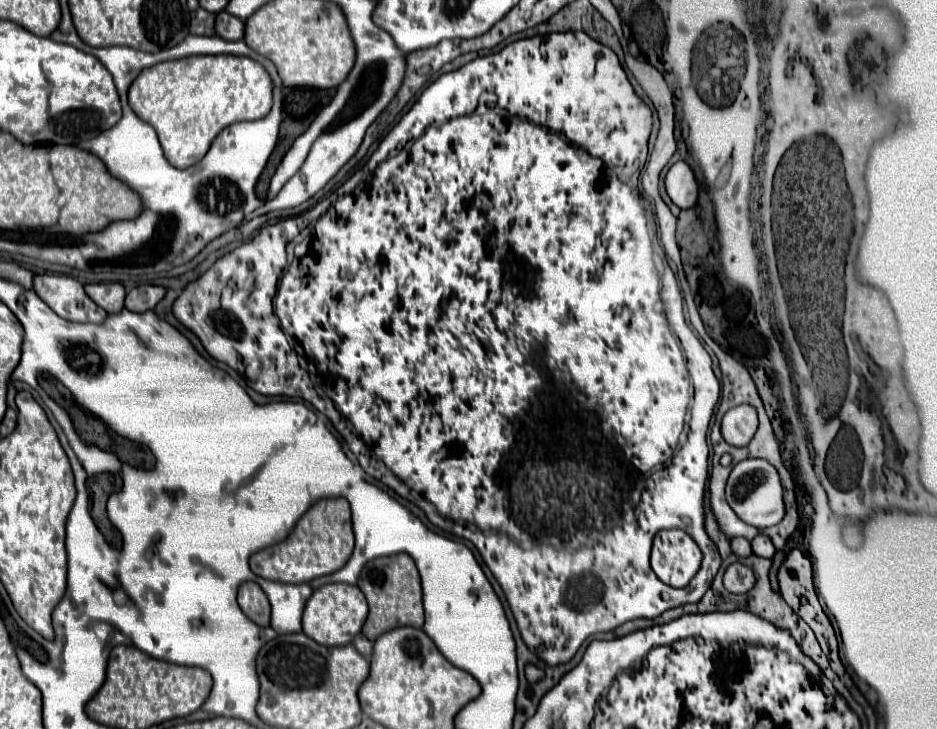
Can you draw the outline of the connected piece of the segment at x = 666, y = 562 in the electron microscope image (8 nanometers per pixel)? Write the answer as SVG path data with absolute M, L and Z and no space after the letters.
M680 529L659 531L653 541L651 567L669 587L685 587L697 573L701 551L695 541Z

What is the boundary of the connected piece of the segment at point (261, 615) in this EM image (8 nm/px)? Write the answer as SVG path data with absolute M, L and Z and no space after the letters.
M253 581L241 583L237 601L239 601L239 607L243 609L243 613L251 621L255 621L261 627L269 625L269 601L257 583L253 583Z

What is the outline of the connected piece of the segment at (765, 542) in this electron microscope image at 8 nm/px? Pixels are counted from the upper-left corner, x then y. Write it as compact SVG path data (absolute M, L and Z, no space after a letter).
M757 535L755 539L751 539L751 549L753 549L753 553L759 555L759 557L773 557L773 553L775 553L773 543L771 543L769 537L765 537L765 535Z

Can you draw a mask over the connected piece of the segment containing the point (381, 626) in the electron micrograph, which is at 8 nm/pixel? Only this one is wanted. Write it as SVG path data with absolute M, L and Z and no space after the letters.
M405 553L389 555L389 557L377 557L369 561L361 573L357 587L365 593L365 599L369 603L369 617L365 619L365 625L361 633L369 639L375 641L381 633L411 625L411 627L421 627L423 625L423 603L421 603L421 583L419 583L419 573L413 563L413 559Z

